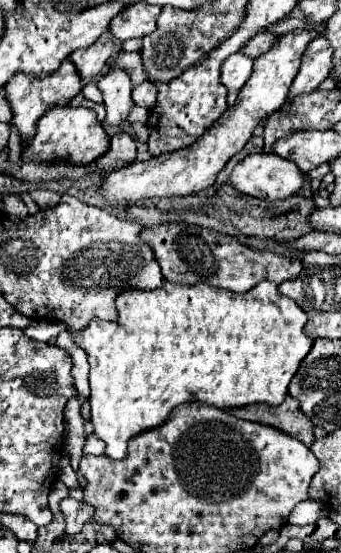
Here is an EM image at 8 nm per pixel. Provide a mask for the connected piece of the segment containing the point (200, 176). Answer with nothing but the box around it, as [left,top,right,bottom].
[100,29,320,201]

